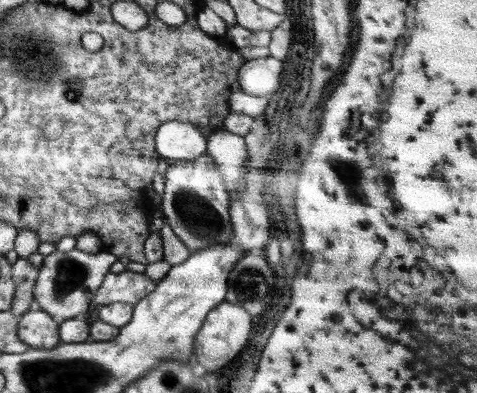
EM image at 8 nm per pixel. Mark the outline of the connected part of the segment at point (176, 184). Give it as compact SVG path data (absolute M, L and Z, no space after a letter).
M202 154L188 162L169 162L161 210L174 234L189 248L190 252L227 243L232 234L230 198L218 166L208 154Z

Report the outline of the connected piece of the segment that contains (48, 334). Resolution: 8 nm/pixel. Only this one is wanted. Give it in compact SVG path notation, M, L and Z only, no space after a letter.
M42 309L26 311L18 321L18 336L35 349L53 349L61 342L59 324Z

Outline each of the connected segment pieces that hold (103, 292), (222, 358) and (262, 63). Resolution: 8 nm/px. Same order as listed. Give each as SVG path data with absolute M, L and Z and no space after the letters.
M125 270L120 274L108 273L91 302L102 306L114 302L135 305L147 294L150 294L156 286L157 282L152 281L144 273L136 273L130 270Z
M225 300L208 313L193 344L193 352L196 354L198 362L206 368L206 372L214 372L214 370L226 366L244 348L244 344L248 342L248 336L250 336L250 324L252 324L251 314L248 314L240 305Z
M276 57L246 61L238 71L241 91L254 96L272 96L280 86L282 61Z

